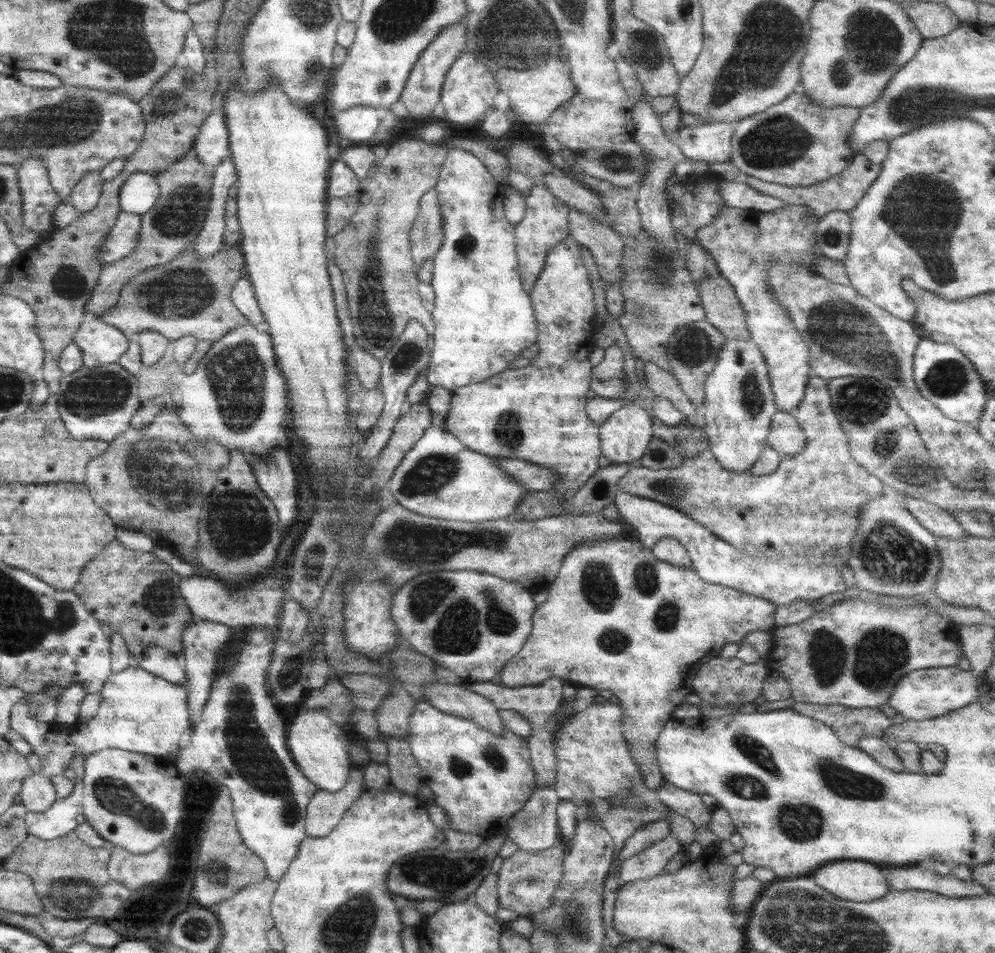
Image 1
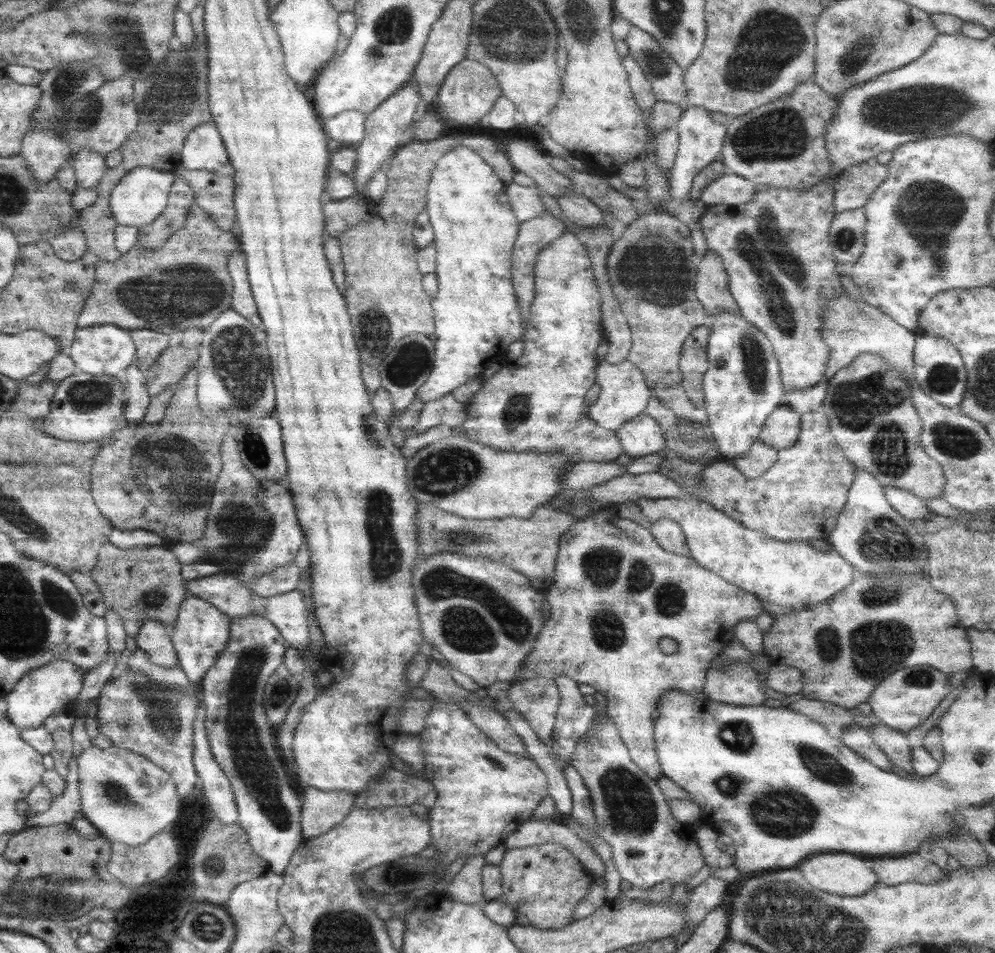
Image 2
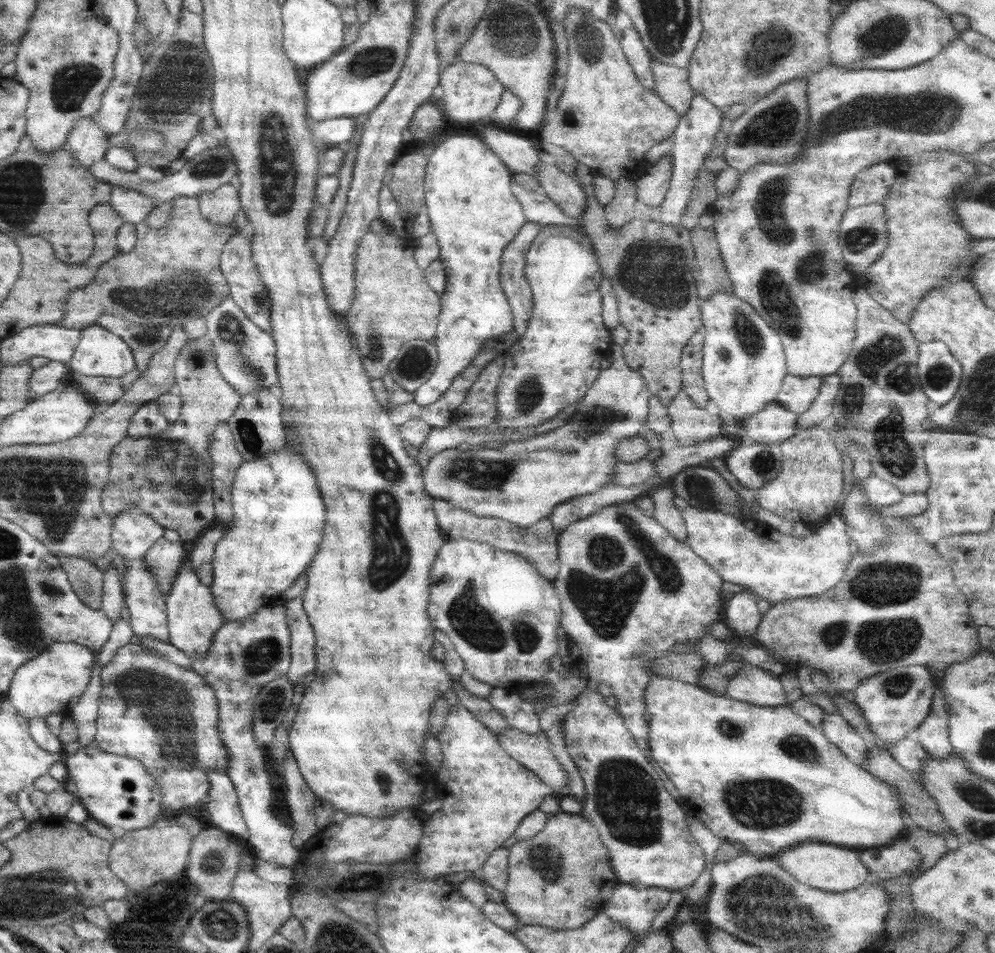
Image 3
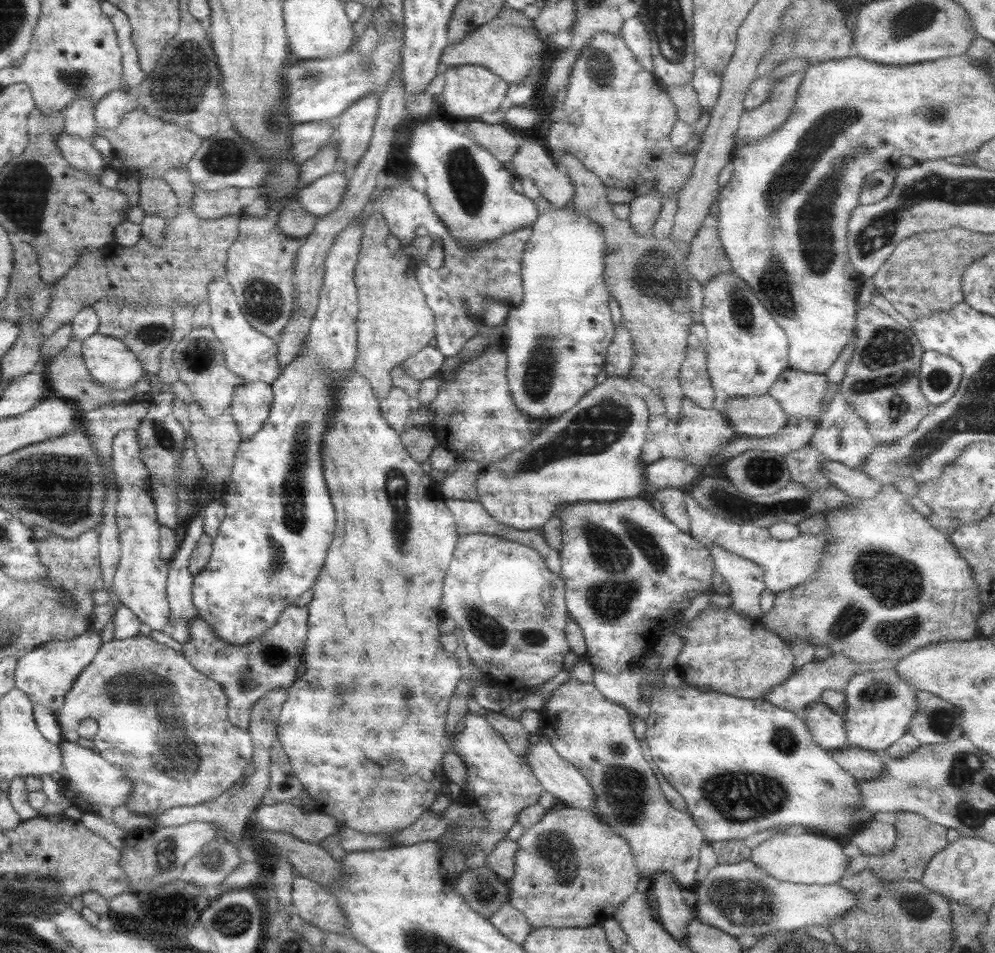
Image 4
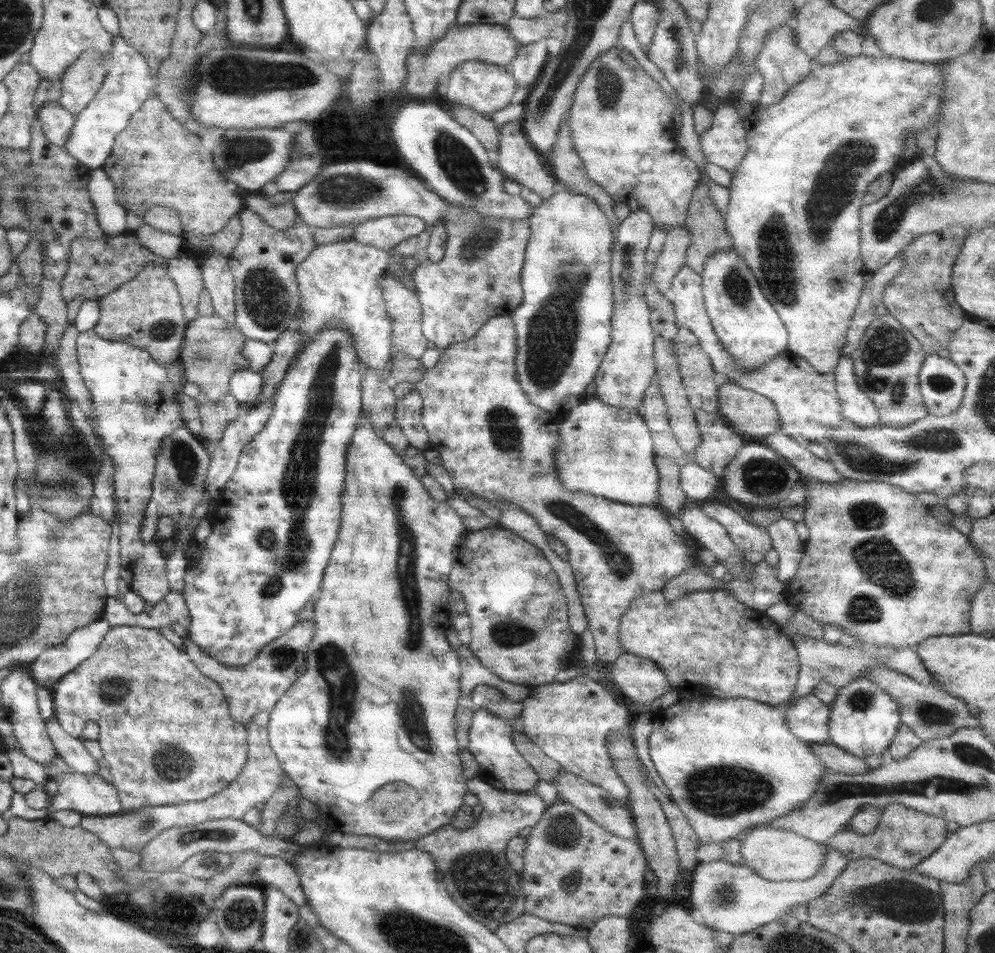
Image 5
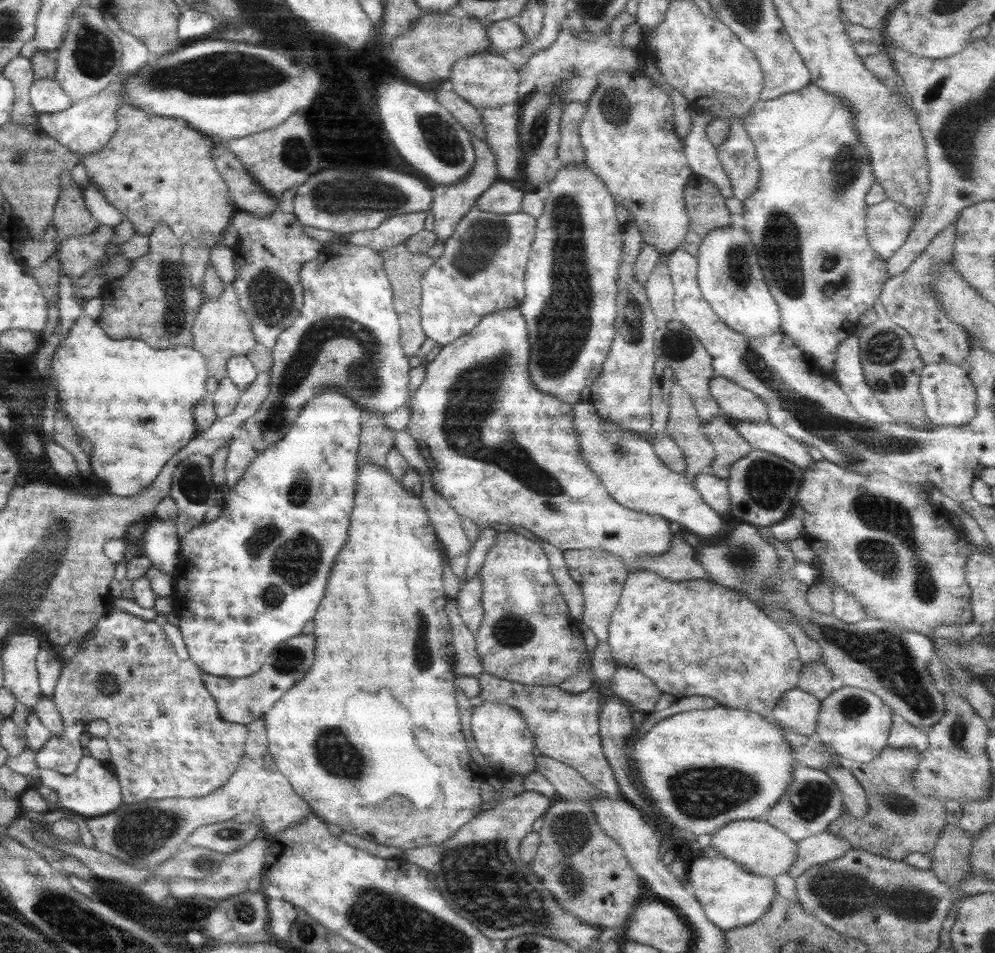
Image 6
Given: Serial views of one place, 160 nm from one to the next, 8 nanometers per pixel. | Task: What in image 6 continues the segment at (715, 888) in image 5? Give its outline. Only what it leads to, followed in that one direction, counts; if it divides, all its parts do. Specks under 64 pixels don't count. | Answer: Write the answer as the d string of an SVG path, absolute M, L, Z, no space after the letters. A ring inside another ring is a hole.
M827 830L820 834L797 841L796 860L790 866L788 875L796 878L805 870L816 869L845 855L851 849L846 840L835 837ZM705 855L694 860L684 879L707 920L724 932L760 920L772 906L773 898L778 895L770 877L748 873L733 860L720 856Z

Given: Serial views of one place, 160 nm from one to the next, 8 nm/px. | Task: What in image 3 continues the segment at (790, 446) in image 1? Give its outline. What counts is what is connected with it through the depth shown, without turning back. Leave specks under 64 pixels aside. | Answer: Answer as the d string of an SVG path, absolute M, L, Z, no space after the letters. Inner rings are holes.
M778 402L748 415L744 420L745 441L780 444L797 433L797 414Z

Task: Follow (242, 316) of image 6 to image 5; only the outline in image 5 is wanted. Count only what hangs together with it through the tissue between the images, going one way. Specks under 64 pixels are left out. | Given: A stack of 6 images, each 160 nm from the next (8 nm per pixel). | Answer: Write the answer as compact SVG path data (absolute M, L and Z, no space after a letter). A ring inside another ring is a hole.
M216 314L211 317L196 317L185 330L180 353L180 364L186 381L194 382L202 393L214 402L230 392L232 373L238 369L248 369L249 360L241 353L245 336L235 325Z

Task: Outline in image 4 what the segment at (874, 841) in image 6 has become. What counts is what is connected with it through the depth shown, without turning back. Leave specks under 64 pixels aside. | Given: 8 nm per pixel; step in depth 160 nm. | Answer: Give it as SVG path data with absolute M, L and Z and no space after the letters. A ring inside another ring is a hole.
M897 811L895 829L897 837L893 849L881 855L862 853L855 858L849 858L850 874L860 874L863 870L869 870L887 883L904 879L921 882L930 859L948 844L947 828L924 818L920 814Z

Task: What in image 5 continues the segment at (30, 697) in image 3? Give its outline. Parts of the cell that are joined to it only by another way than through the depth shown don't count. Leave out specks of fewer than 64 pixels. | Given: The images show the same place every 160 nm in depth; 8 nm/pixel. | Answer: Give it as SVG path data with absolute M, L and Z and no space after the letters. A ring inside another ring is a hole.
M104 618L73 630L62 644L45 648L30 663L33 681L38 687L53 690L55 682L81 662L90 658L111 626Z

